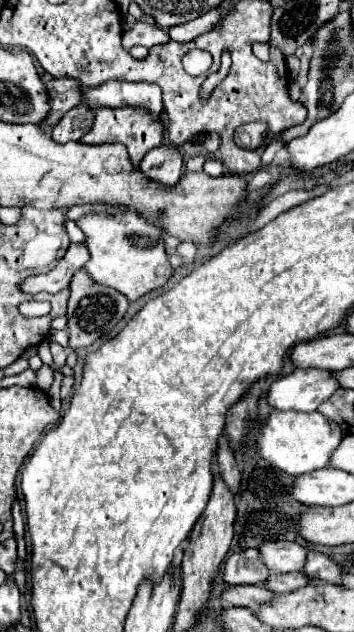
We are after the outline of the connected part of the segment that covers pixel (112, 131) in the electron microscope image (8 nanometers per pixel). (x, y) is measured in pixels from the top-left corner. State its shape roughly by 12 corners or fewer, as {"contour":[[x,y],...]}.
{"contour":[[97,109],[87,145],[121,143],[139,169],[163,139],[143,109]]}

